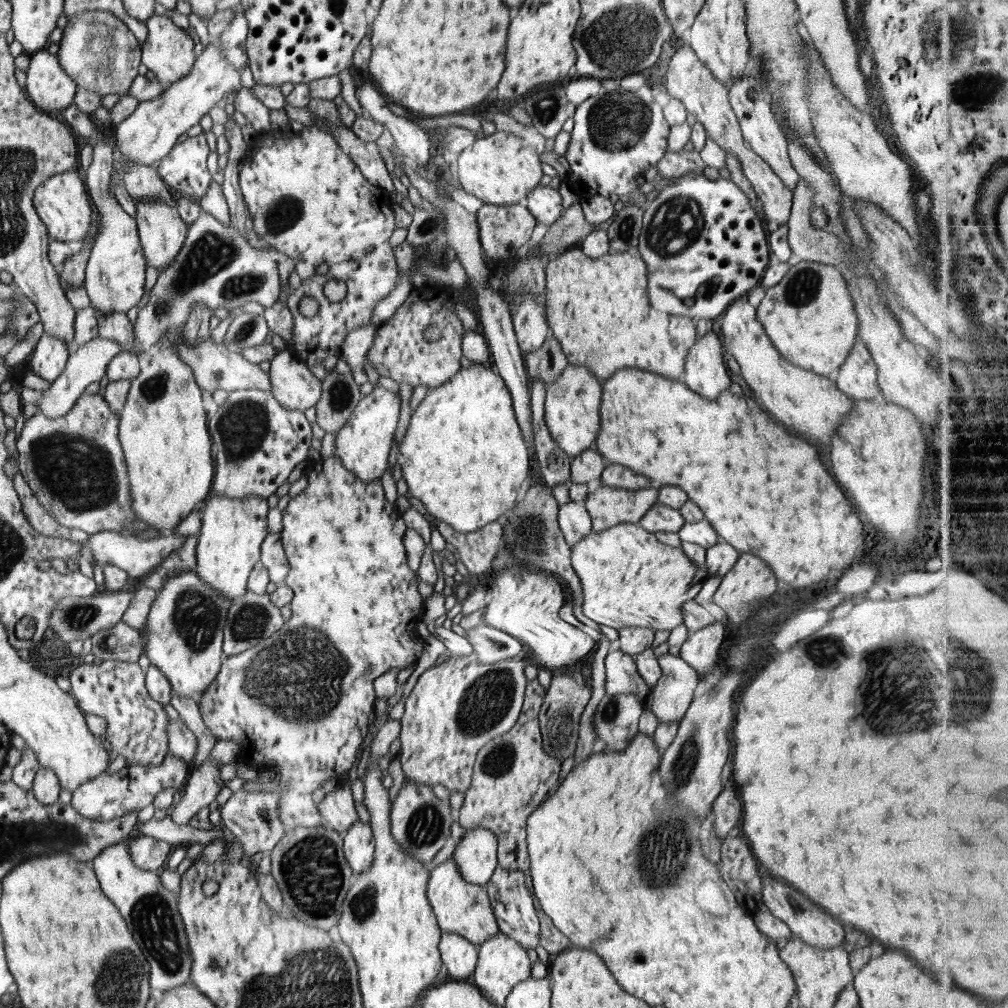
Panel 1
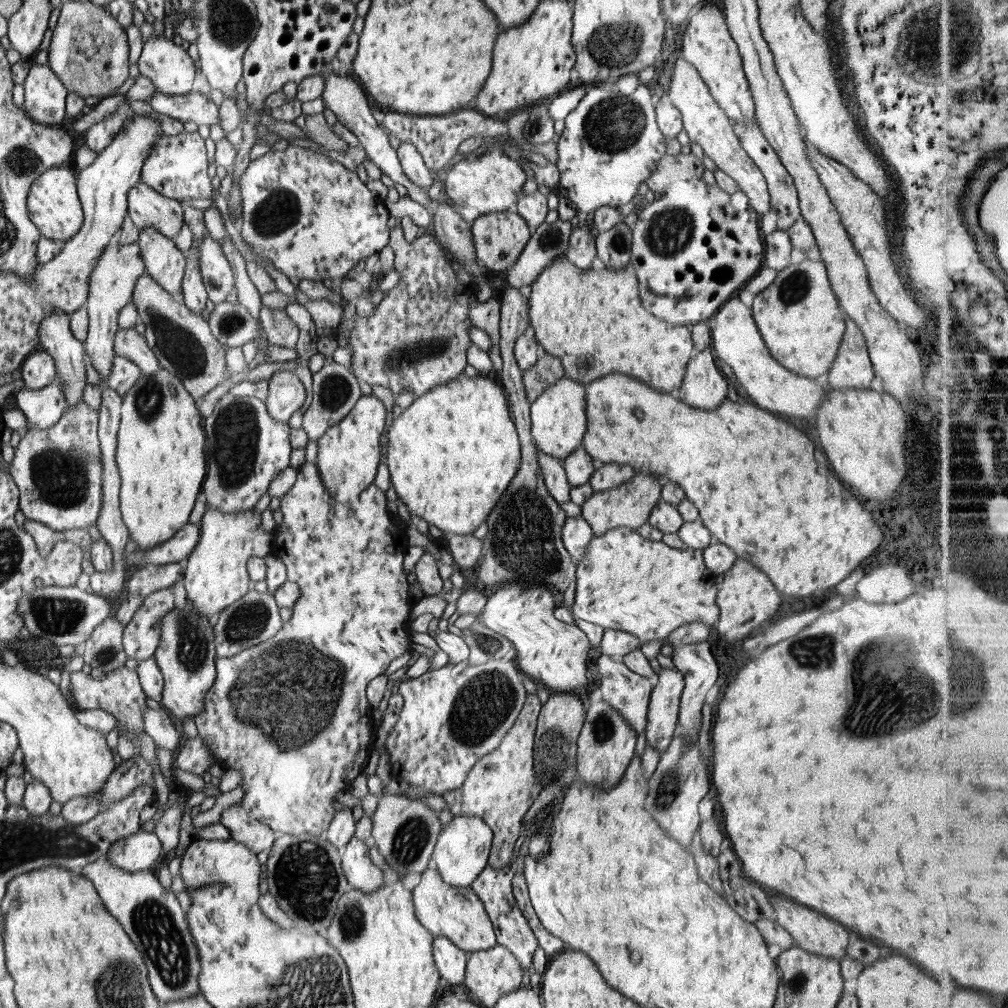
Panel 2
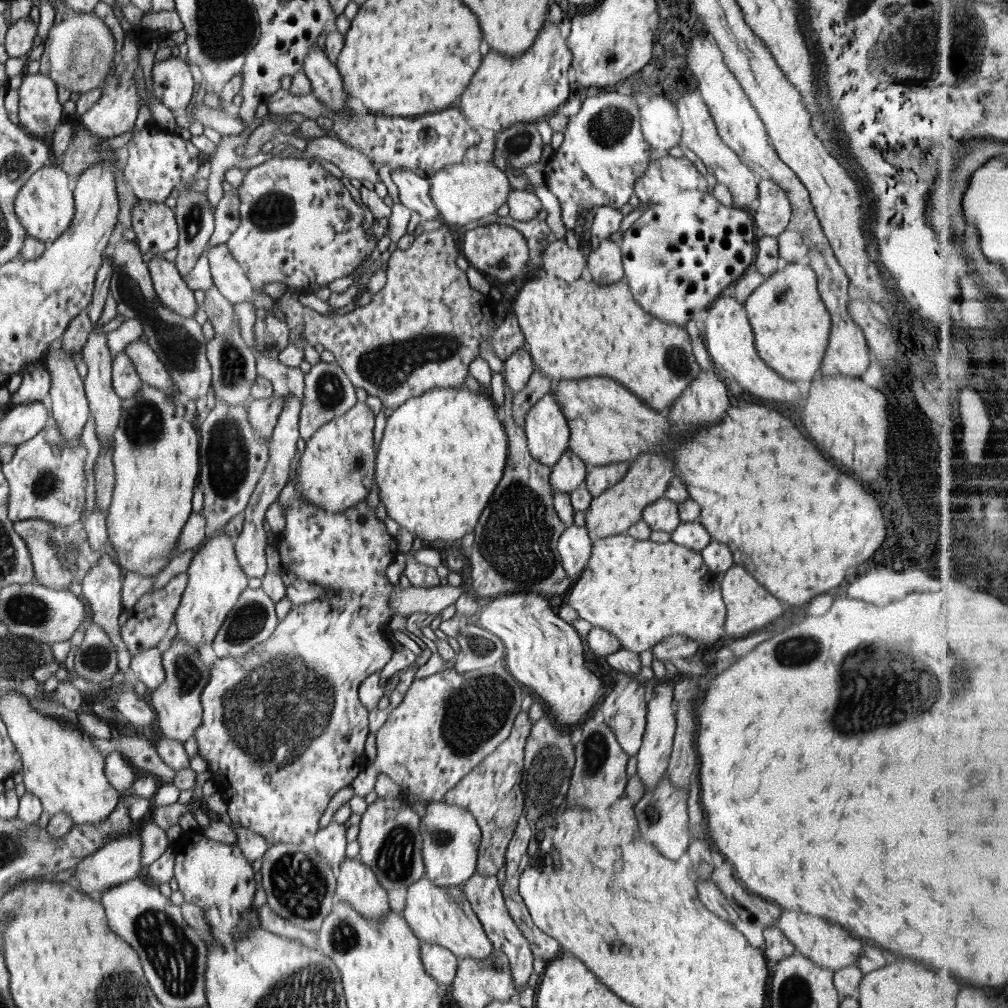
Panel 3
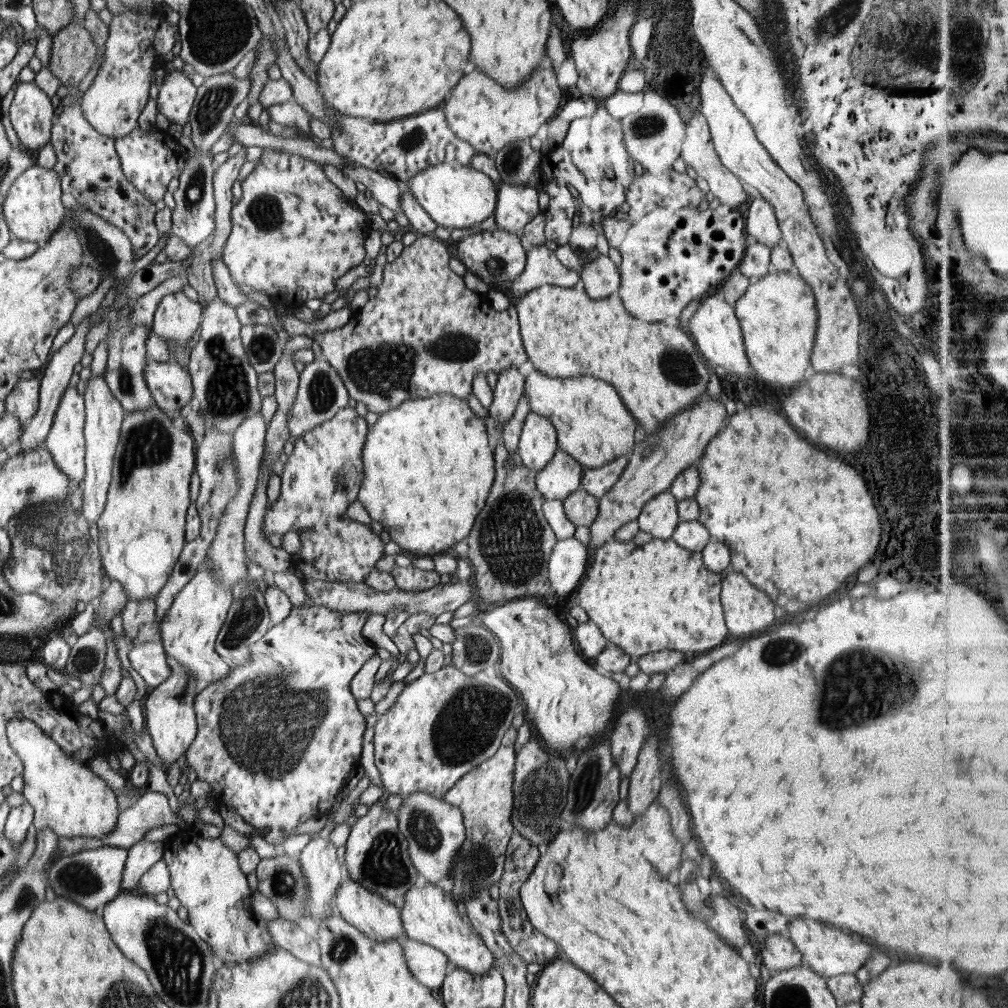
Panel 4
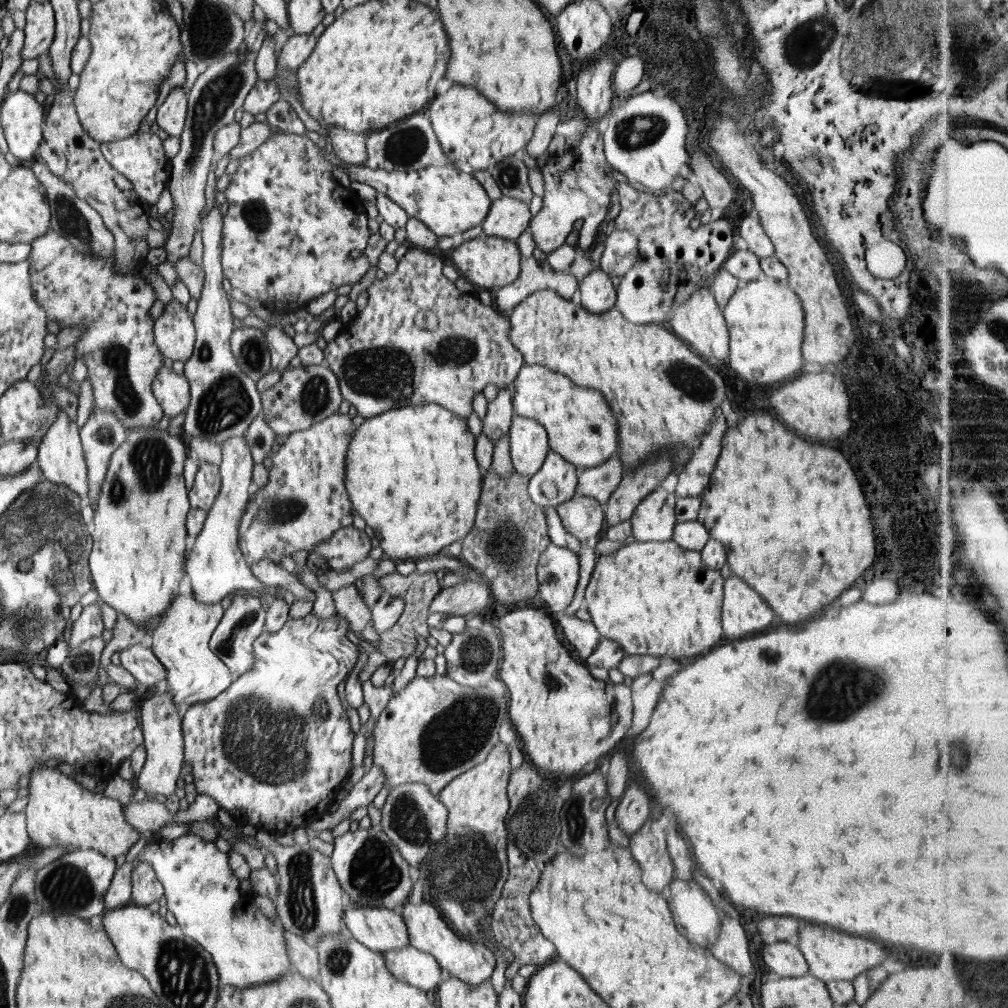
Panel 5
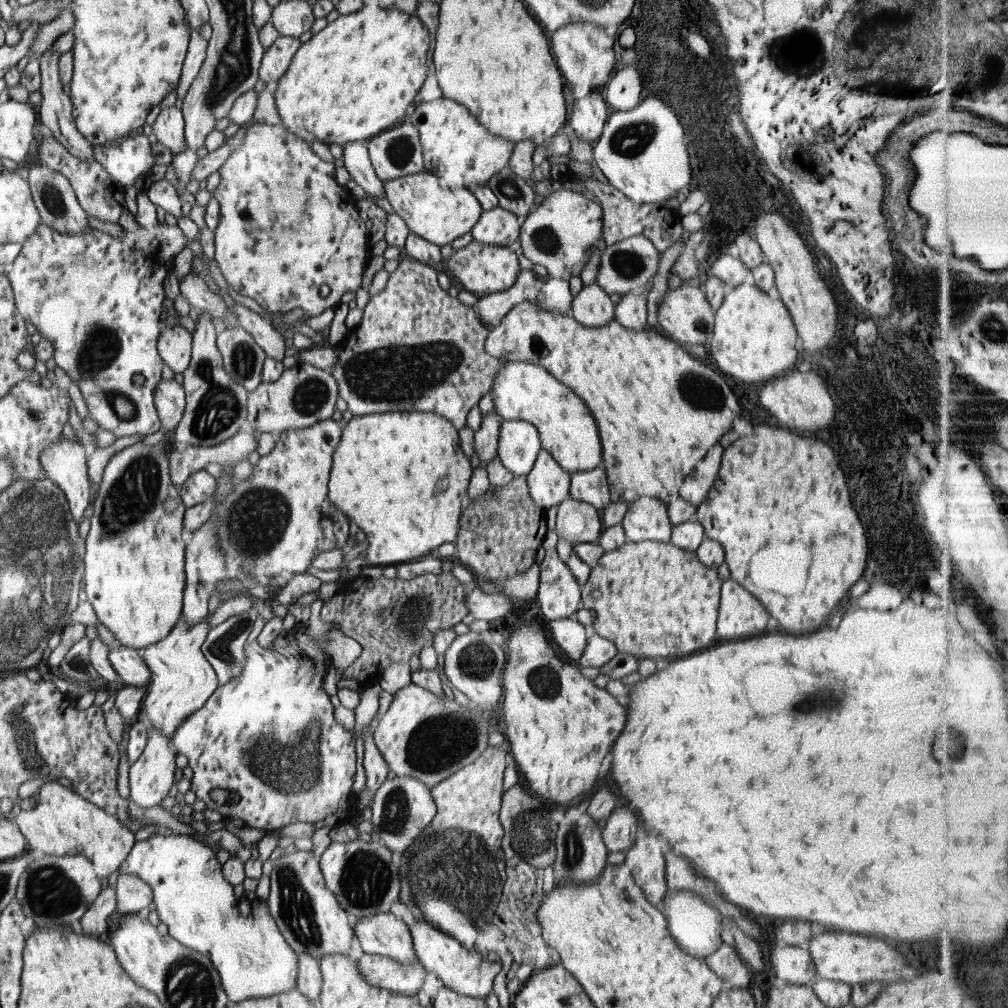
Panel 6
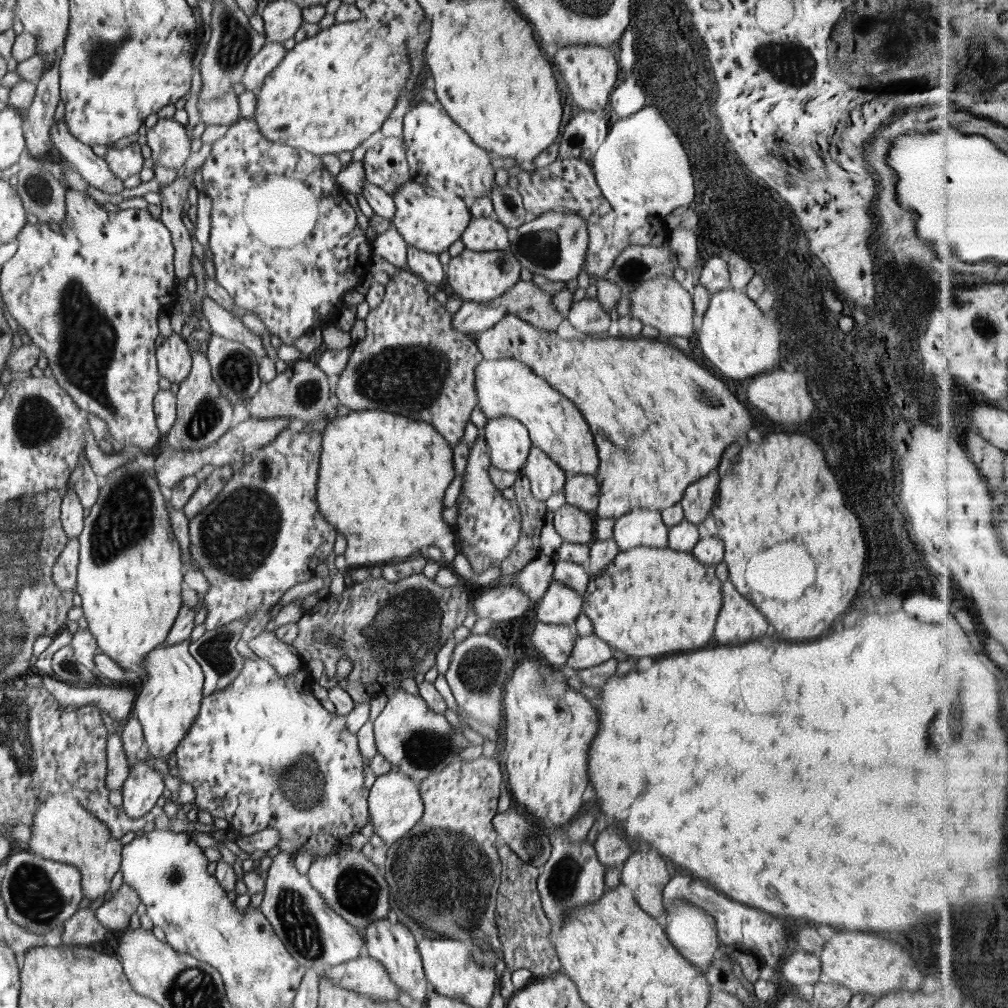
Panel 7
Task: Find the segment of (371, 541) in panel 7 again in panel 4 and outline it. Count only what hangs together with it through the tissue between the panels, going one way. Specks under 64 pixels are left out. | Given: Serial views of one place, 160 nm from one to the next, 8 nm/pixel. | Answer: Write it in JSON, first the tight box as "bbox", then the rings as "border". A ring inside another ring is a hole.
{"bbox":[358,393,495,556],"border":[[[446,393],[433,394],[432,396],[421,399],[405,400],[396,408],[382,413],[374,427],[369,428],[362,451],[362,460],[364,465],[364,478],[362,479],[362,485],[360,485],[360,491],[358,492],[358,501],[362,503],[364,509],[373,521],[377,521],[384,526],[384,530],[390,533],[391,540],[400,546],[401,551],[406,550],[414,554],[424,554],[426,556],[442,554],[470,534],[470,531],[476,523],[478,514],[484,509],[495,479],[494,451],[492,452],[492,448],[490,448],[490,440],[488,439],[484,419],[478,417],[470,409],[466,399],[456,398]]]}

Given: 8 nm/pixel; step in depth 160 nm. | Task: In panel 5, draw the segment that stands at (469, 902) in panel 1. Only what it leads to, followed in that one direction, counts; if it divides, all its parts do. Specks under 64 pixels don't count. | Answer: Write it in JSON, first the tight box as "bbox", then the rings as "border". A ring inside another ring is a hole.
{"bbox":[403,893,497,986],"border":[[[414,893],[403,906],[403,921],[407,926],[409,943],[418,948],[418,950],[423,950],[424,952],[435,956],[438,966],[440,966],[442,971],[447,970],[448,973],[450,973],[450,977],[454,976],[454,978],[462,979],[464,982],[470,983],[474,986],[482,984],[482,982],[490,979],[497,963],[494,952],[488,949],[488,947],[482,944],[482,942],[470,942],[469,940],[460,938],[448,926],[448,923],[438,912],[438,909],[427,898],[426,902],[422,902],[422,898],[420,898],[420,902],[416,902],[414,896],[420,896],[420,894]]]}

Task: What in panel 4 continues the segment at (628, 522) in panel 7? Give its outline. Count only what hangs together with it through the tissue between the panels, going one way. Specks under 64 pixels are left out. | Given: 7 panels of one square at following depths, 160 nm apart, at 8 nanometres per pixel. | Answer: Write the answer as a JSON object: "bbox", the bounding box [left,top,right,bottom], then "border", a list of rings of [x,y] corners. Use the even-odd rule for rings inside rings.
{"bbox":[636,492,680,539],"border":[[[662,492],[652,498],[636,520],[639,530],[651,534],[654,539],[670,539],[680,522],[677,504],[670,492]]]}

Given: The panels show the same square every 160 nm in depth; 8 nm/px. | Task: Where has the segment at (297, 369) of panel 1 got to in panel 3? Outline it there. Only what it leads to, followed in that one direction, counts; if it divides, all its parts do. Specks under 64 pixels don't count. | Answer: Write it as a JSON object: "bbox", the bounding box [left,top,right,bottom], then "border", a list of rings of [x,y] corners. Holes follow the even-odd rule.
{"bbox":[248,394,286,438],"border":[[[273,394],[269,399],[255,399],[248,404],[249,421],[259,437],[270,438],[286,399]]]}

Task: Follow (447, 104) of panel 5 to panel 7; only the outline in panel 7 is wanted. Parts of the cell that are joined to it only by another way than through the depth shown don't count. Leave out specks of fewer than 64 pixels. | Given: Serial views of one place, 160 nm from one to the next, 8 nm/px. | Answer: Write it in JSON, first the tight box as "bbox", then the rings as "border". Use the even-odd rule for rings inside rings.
{"bbox":[403,100,495,198],"border":[[[424,100],[415,101],[410,106],[403,118],[403,137],[406,144],[406,159],[410,167],[410,182],[417,186],[417,192],[421,193],[422,188],[426,194],[458,194],[460,198],[476,198],[488,196],[495,185],[494,171],[492,167],[493,154],[476,146],[468,133],[452,120],[446,109],[440,102],[430,104]]]}

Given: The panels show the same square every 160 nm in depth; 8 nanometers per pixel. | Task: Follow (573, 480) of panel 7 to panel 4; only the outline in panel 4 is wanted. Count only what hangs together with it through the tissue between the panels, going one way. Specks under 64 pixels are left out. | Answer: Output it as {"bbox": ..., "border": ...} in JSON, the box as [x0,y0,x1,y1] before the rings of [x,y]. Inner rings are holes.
{"bbox":[581,455,628,499],"border":[[[622,455],[604,466],[592,469],[584,468],[581,486],[587,494],[600,499],[616,485],[628,461],[628,457]]]}

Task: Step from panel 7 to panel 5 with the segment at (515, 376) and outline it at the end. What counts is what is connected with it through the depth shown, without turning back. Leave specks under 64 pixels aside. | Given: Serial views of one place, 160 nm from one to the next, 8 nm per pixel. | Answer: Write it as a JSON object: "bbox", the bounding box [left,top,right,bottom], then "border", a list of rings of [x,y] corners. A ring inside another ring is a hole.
{"bbox":[510,363,618,472],"border":[[[526,363],[521,366],[510,388],[515,414],[542,424],[551,450],[571,462],[579,472],[598,466],[618,454],[617,418],[599,390],[578,386],[567,376],[545,366]]]}

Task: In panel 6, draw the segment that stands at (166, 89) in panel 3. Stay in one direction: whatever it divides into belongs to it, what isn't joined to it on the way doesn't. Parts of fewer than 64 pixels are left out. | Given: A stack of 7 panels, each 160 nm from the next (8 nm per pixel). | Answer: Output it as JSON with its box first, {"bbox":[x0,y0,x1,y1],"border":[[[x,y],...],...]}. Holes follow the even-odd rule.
{"bbox":[152,107,186,156],"border":[[[162,107],[152,128],[158,143],[166,146],[172,156],[178,156],[186,150],[184,115],[177,107]]]}

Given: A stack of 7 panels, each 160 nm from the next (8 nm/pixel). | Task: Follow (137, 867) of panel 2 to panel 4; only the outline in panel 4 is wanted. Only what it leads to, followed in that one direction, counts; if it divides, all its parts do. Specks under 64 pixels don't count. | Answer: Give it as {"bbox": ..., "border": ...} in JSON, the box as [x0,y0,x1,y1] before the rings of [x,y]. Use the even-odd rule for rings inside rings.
{"bbox":[47,846,128,911],"border":[[[101,846],[94,850],[84,850],[73,855],[53,859],[48,865],[47,874],[56,897],[66,897],[89,911],[105,906],[121,890],[122,875],[128,851],[124,847]]]}

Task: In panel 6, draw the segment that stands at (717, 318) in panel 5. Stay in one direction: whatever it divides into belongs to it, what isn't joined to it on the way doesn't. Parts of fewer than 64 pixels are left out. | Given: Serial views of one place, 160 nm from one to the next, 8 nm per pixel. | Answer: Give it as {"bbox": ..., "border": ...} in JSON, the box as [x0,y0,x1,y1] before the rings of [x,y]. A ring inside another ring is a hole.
{"bbox":[658,284,715,347],"border":[[[672,284],[669,291],[660,303],[658,324],[662,330],[679,344],[689,347],[692,344],[704,344],[713,337],[715,311],[706,300],[705,290],[700,287]]]}

